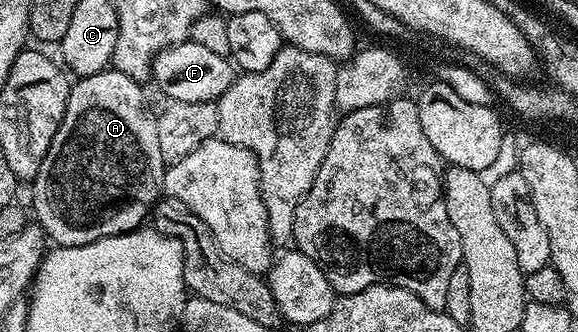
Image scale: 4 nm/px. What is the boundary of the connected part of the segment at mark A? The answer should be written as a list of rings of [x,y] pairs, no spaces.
[[[114,67],[82,77],[70,88],[59,131],[55,131],[47,159],[43,159],[43,167],[39,167],[31,182],[32,216],[54,246],[86,245],[104,237],[132,233],[146,224],[153,206],[162,196],[167,163],[163,151],[159,151],[157,118],[154,110],[149,110],[141,88],[142,82]]]

